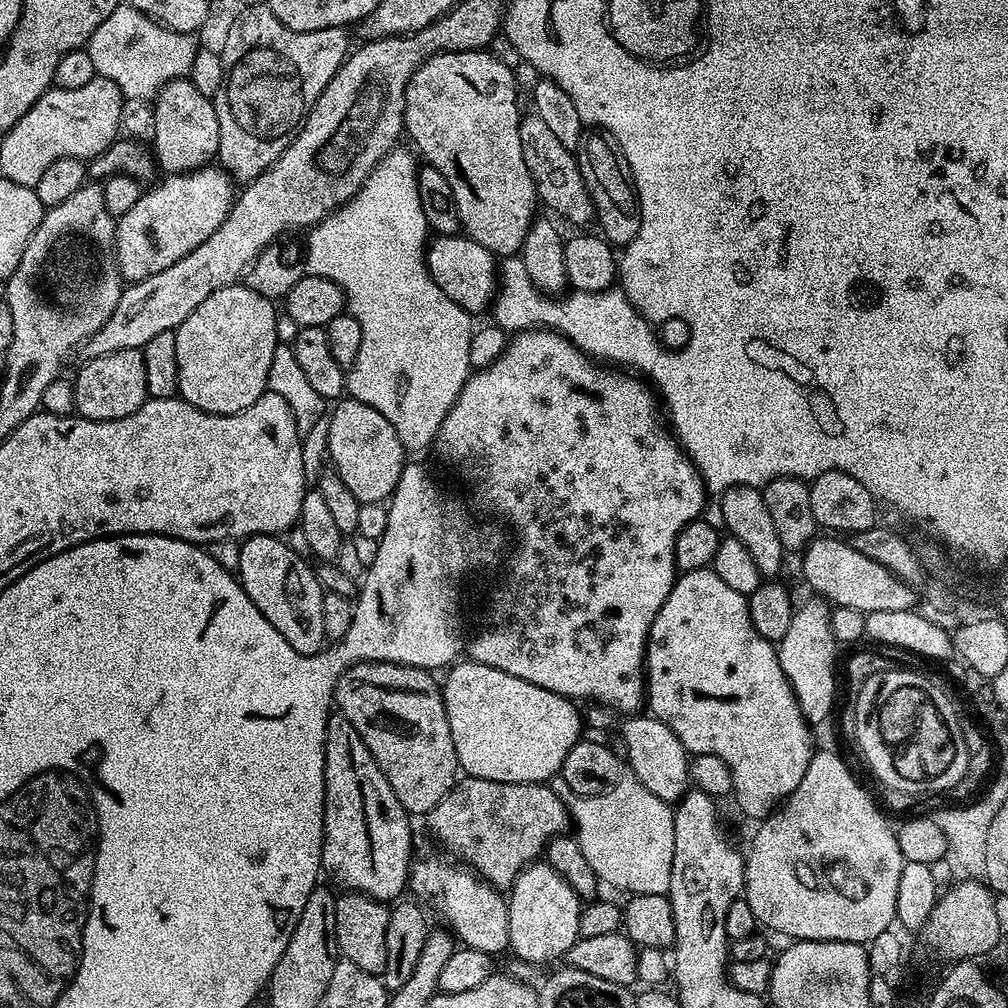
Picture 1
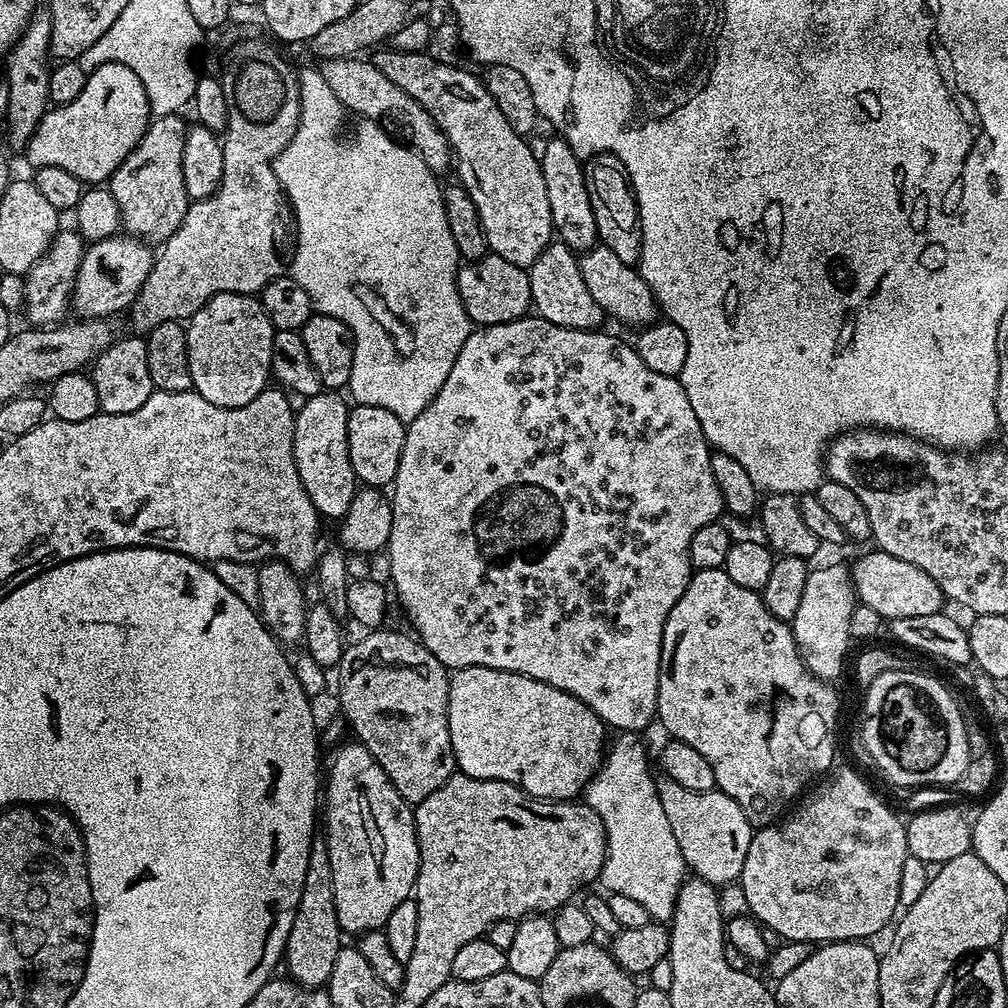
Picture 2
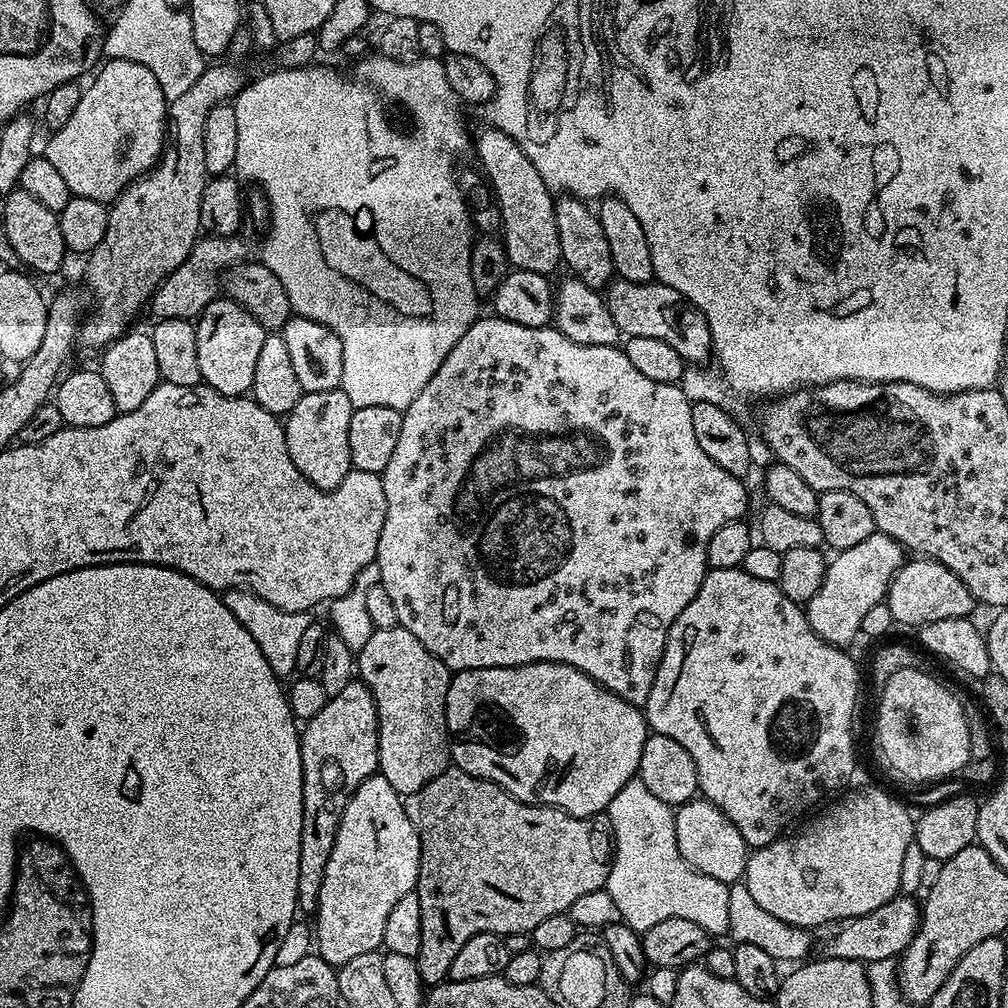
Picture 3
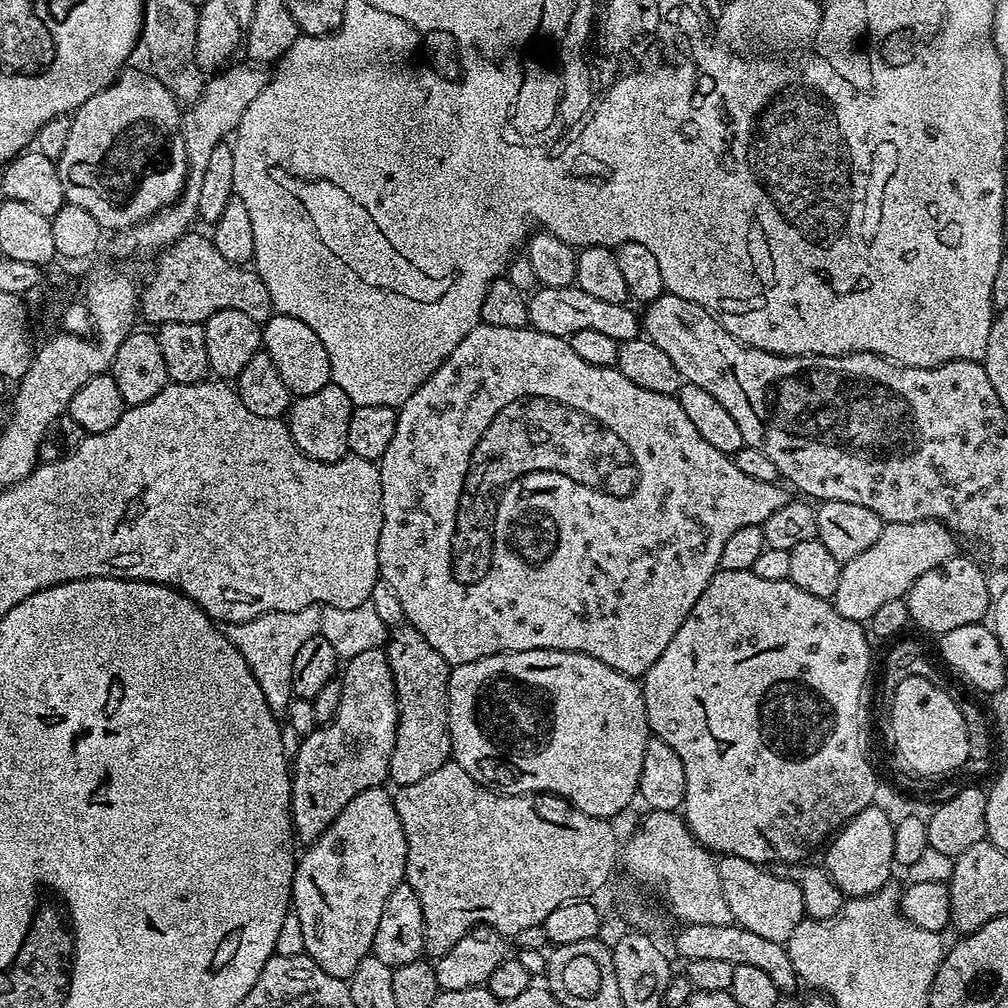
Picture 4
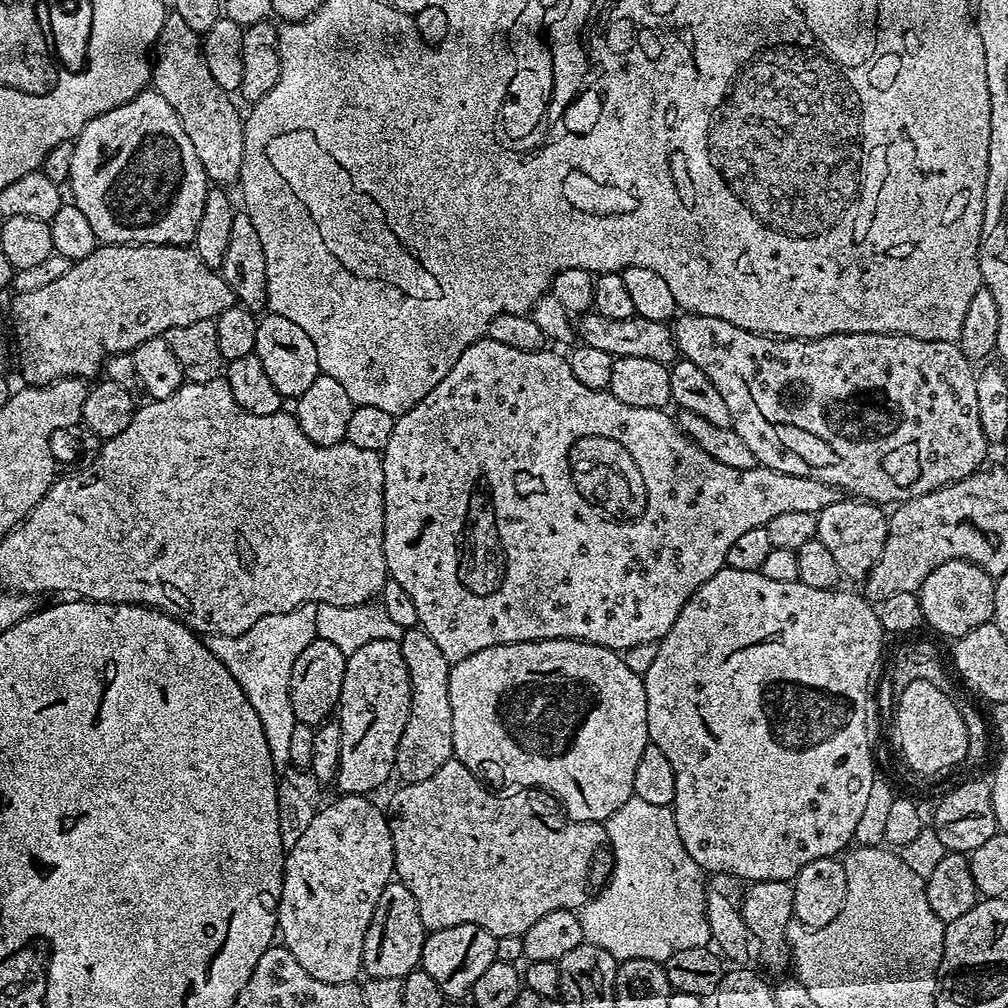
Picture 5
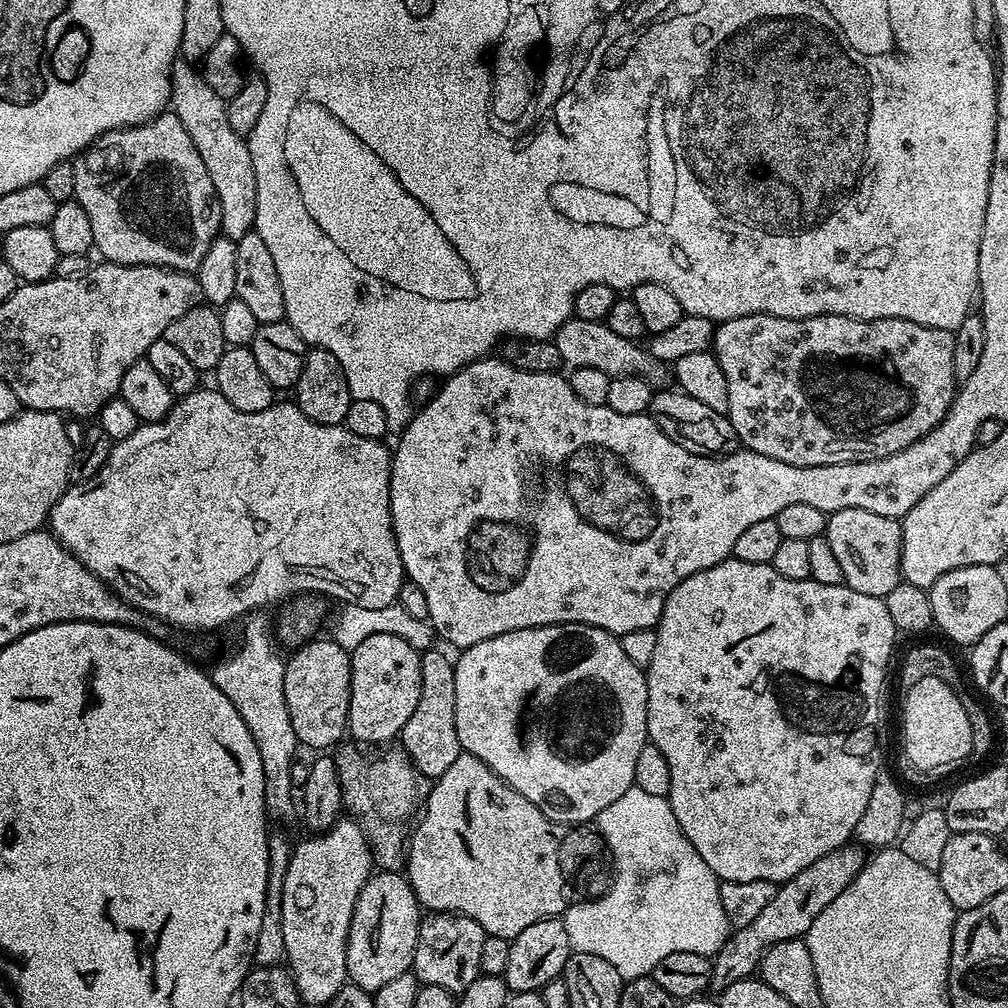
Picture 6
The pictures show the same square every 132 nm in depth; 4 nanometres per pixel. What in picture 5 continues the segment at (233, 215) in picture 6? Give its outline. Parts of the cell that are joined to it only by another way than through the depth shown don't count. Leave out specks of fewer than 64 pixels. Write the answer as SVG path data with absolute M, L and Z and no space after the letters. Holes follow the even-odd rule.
M175 10L169 11L164 18L164 25L158 34L154 45L154 59L150 64L150 84L170 106L174 106L174 114L182 122L186 134L190 134L190 142L198 154L198 162L206 170L209 181L216 186L235 185L240 179L242 170L242 150L244 149L244 121L242 112L236 109L233 97L218 82L214 82L210 69L206 67L206 58L202 47L201 33L190 30L190 26L183 21Z

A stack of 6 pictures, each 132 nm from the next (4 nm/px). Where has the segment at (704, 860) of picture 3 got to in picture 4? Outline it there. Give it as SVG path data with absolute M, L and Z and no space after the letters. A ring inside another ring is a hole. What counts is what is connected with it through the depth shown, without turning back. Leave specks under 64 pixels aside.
M720 856L718 878L722 882L722 894L726 894L726 906L730 906L733 921L746 930L754 930L761 938L787 945L794 926L806 918L802 890L795 879L775 876L767 867L737 856Z

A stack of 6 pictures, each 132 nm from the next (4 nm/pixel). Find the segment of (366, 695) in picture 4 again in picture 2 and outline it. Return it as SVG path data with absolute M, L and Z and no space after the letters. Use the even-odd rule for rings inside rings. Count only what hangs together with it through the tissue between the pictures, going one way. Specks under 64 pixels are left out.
M316 838L313 839L310 862L306 866L306 882L302 882L302 898L298 898L294 926L290 926L288 941L282 950L282 964L283 967L288 967L287 975L302 988L323 989L334 970L334 958L338 958L340 953L342 947L340 939L342 933L338 926L338 914L334 910L334 874L330 866L328 845L323 839Z

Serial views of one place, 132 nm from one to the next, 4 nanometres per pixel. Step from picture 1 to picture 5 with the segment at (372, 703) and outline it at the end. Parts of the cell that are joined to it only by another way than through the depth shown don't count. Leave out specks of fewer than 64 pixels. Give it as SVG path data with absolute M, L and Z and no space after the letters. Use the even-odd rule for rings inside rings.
M417 626L405 631L401 638L402 658L406 658L406 670L410 674L410 714L406 718L406 726L402 730L402 738L398 738L398 754L394 769L397 777L406 784L422 782L430 778L438 766L453 759L452 743L454 742L454 726L450 718L450 670L452 664L438 650L434 638Z

